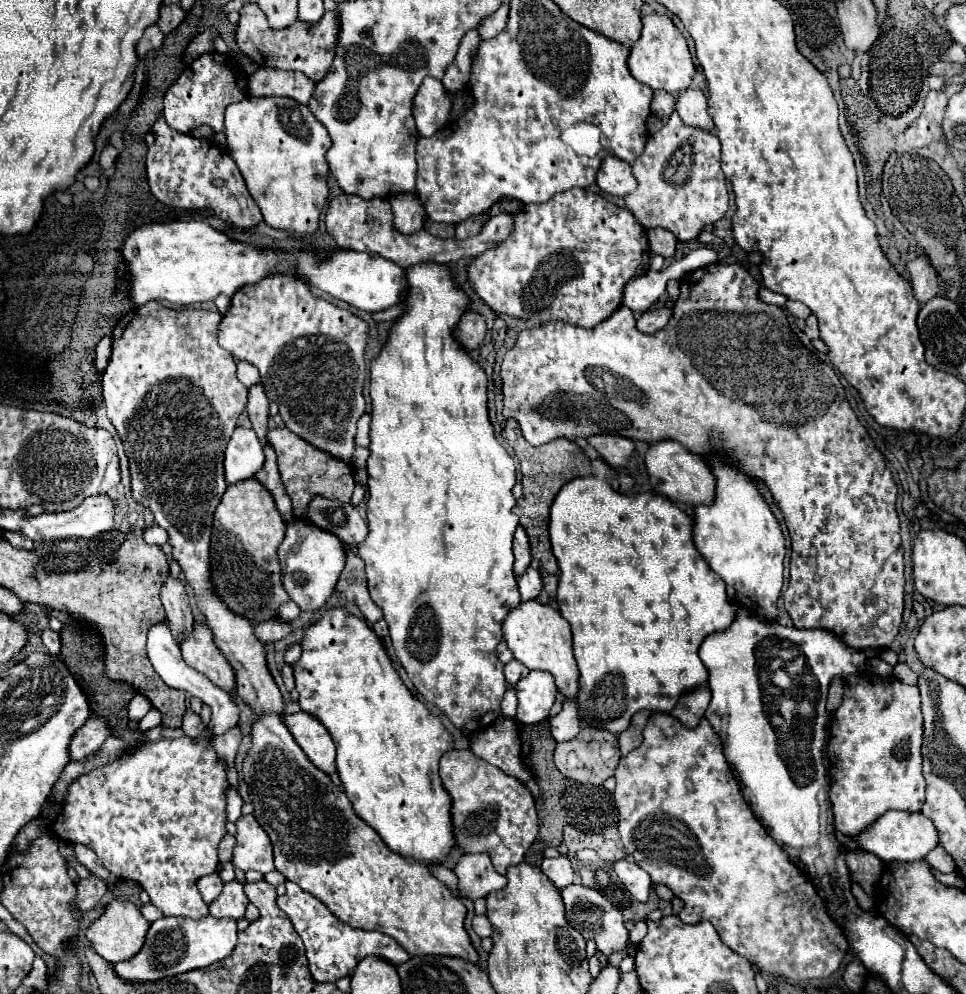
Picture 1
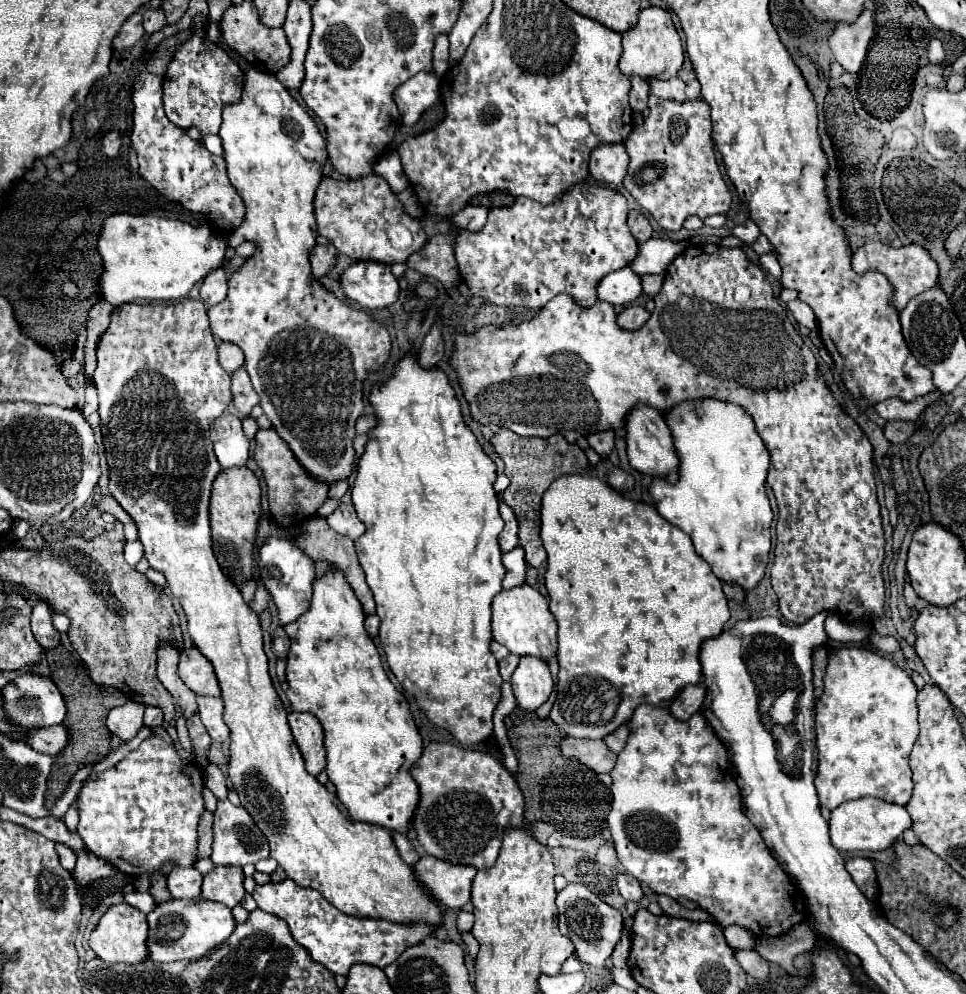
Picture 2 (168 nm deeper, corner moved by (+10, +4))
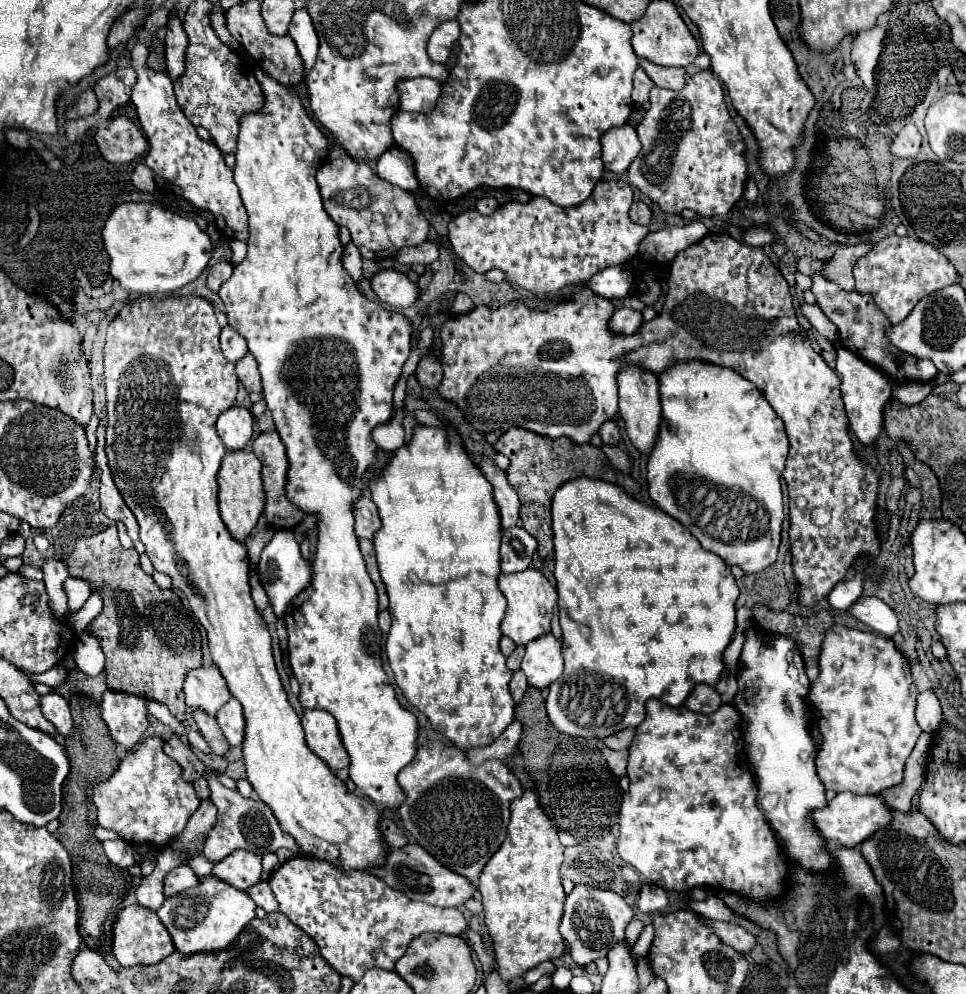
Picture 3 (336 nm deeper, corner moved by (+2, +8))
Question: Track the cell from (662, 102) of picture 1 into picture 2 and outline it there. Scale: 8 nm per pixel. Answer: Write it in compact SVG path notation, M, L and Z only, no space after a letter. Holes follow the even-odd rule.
M630 78L630 108L634 112L644 112L648 108L648 94L650 94L650 86L648 86L648 80L644 78Z

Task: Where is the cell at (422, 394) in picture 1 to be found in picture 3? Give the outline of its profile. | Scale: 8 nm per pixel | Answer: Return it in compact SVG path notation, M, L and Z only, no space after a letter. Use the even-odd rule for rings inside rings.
M450 422L444 426L426 426L426 424L416 424L412 440L400 446L394 456L388 460L388 464L382 468L380 476L368 482L370 498L378 508L382 528L374 534L374 548L376 548L376 558L380 566L380 576L386 586L388 598L390 598L390 616L392 616L392 626L388 632L386 640L386 652L390 658L390 668L394 672L394 678L398 686L402 688L404 696L412 706L416 706L420 712L426 714L434 730L442 732L454 746L458 748L482 748L490 746L502 732L504 728L514 720L514 702L508 690L508 682L512 678L512 672L506 666L506 656L500 652L500 622L504 618L506 610L506 598L502 596L498 588L498 576L500 576L500 534L502 534L502 524L500 524L500 512L494 502L492 486L486 480L482 472L478 472L474 460L470 458L464 440L458 432L458 428Z

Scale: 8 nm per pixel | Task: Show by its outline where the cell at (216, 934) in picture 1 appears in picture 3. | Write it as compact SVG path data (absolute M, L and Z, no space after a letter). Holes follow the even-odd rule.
M212 876L202 878L198 888L180 892L176 896L166 898L162 908L158 910L158 918L166 926L172 936L172 942L182 954L198 954L198 952L216 952L224 950L242 928L256 916L256 904L248 898L246 892L238 892Z

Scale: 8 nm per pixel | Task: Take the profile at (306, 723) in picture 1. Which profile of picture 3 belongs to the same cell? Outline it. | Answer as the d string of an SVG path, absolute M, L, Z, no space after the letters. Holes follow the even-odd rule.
M304 710L302 728L306 732L308 748L322 758L332 772L348 766L346 750L336 728L336 720L324 710Z

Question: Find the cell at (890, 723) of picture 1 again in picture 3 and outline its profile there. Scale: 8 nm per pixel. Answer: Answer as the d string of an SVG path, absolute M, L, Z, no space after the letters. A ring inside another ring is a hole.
M846 626L830 628L810 706L822 734L816 768L826 790L878 794L902 784L906 760L922 730L914 716L916 684L908 660L890 638Z

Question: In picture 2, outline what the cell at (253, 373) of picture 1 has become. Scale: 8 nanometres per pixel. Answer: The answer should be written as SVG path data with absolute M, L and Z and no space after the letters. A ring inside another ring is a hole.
M222 342L218 346L218 360L220 360L220 366L232 374L236 372L238 368L244 366L244 352L236 346L236 344L230 344L230 342Z

